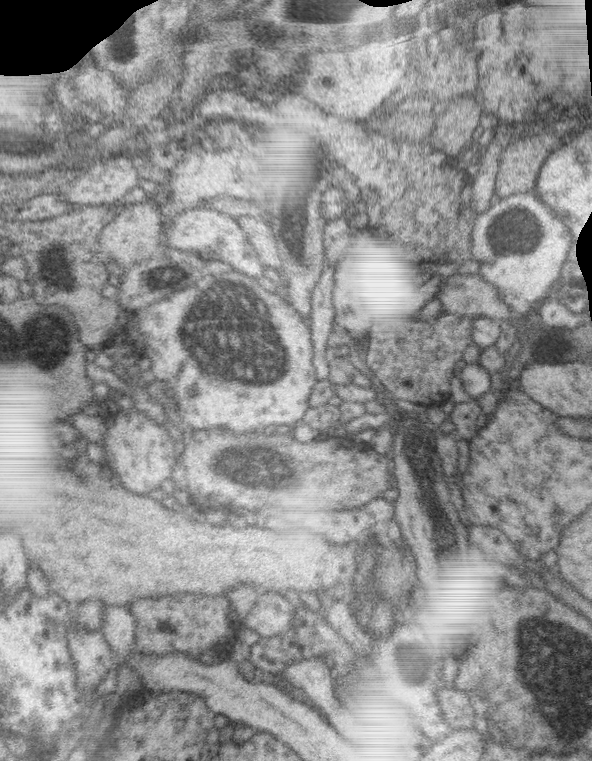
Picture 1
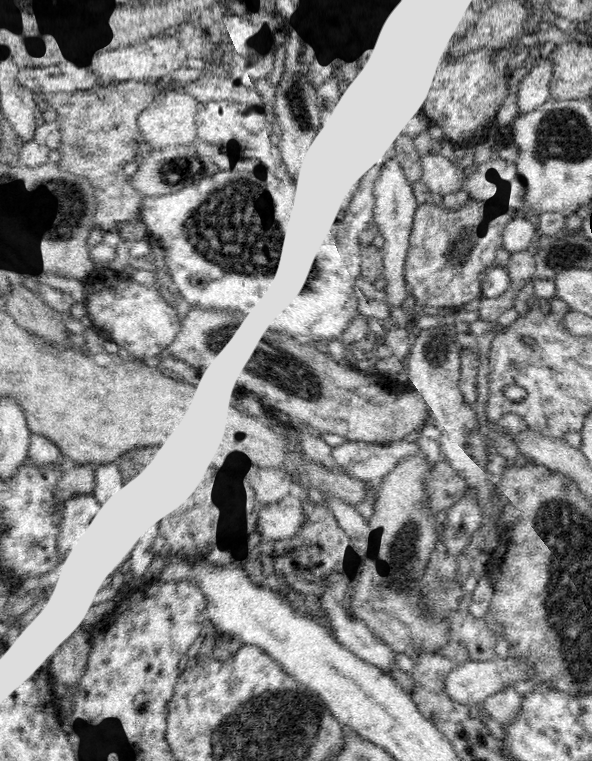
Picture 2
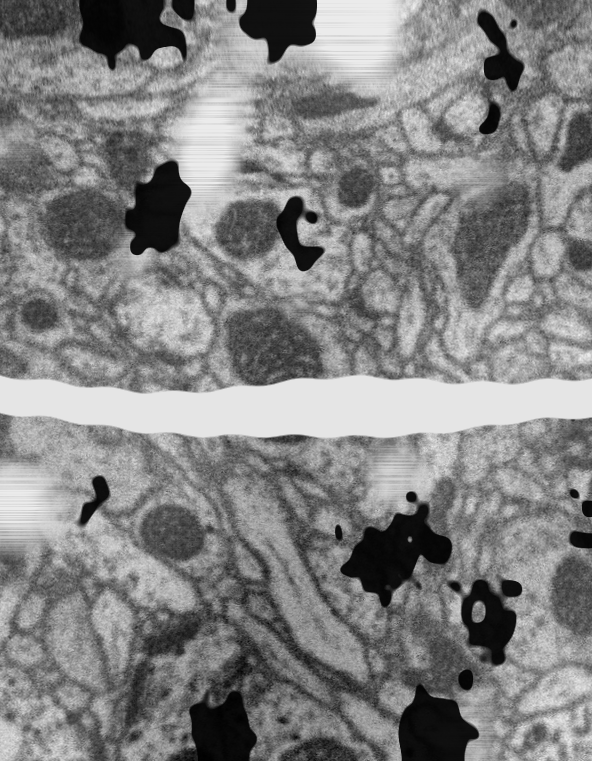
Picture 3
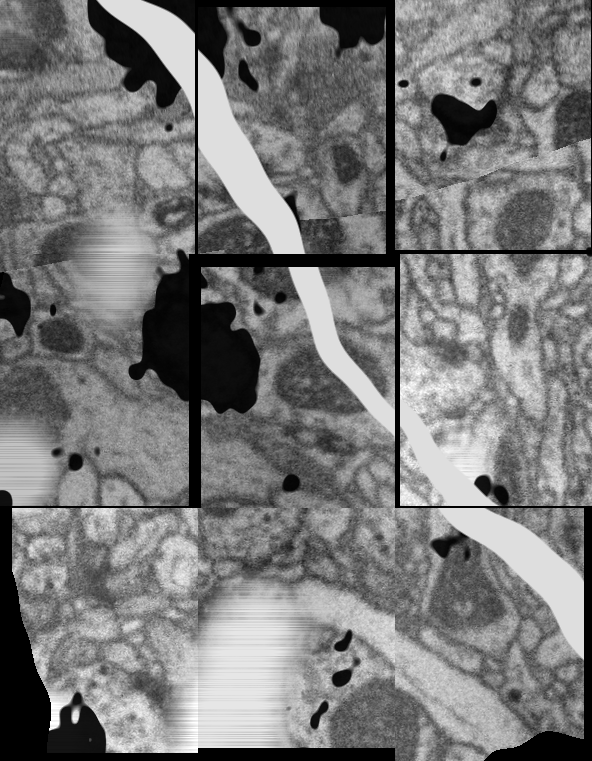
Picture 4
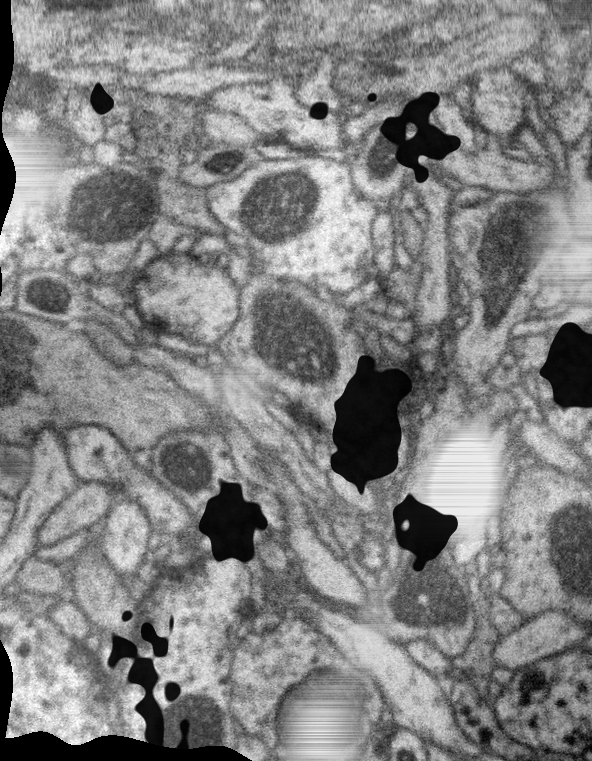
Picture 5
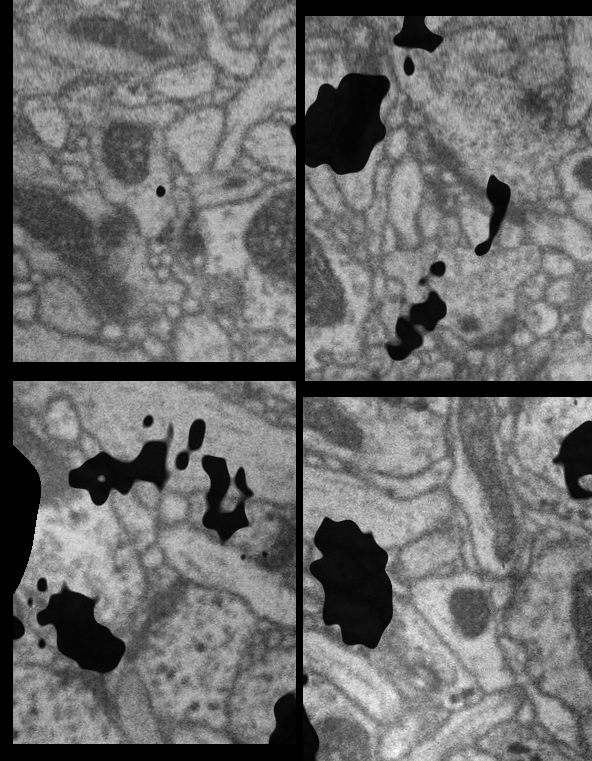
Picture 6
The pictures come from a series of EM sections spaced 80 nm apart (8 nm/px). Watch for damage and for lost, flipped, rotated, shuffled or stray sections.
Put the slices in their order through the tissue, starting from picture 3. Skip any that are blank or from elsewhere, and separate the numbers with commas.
3, 5, 4, 2, 1, 6

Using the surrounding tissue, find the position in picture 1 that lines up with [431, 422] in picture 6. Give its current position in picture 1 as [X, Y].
[378, 463]

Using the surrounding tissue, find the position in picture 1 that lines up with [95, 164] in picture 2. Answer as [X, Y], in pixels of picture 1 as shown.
[72, 289]

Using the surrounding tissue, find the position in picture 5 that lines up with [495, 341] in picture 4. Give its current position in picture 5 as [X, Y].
[456, 352]

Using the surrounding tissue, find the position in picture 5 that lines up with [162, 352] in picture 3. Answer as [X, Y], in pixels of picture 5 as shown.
[179, 326]

